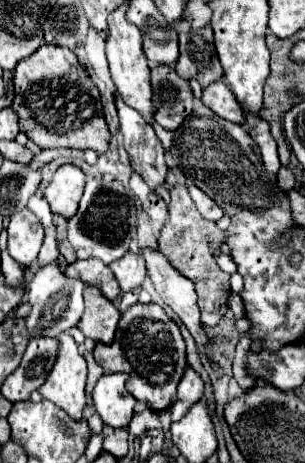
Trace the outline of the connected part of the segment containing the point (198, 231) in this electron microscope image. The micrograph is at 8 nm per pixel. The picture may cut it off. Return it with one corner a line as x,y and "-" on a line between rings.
177,186
171,194
169,218
161,230
159,250
163,254
175,254
175,268
195,284
195,290
199,296
199,308
201,308
201,322
205,326
219,324
219,320
227,312
227,298
231,294
229,274
225,274
217,266
217,256
221,254
219,252
221,244
223,244
223,230
219,230
215,226
215,222
205,220
197,212
185,186

